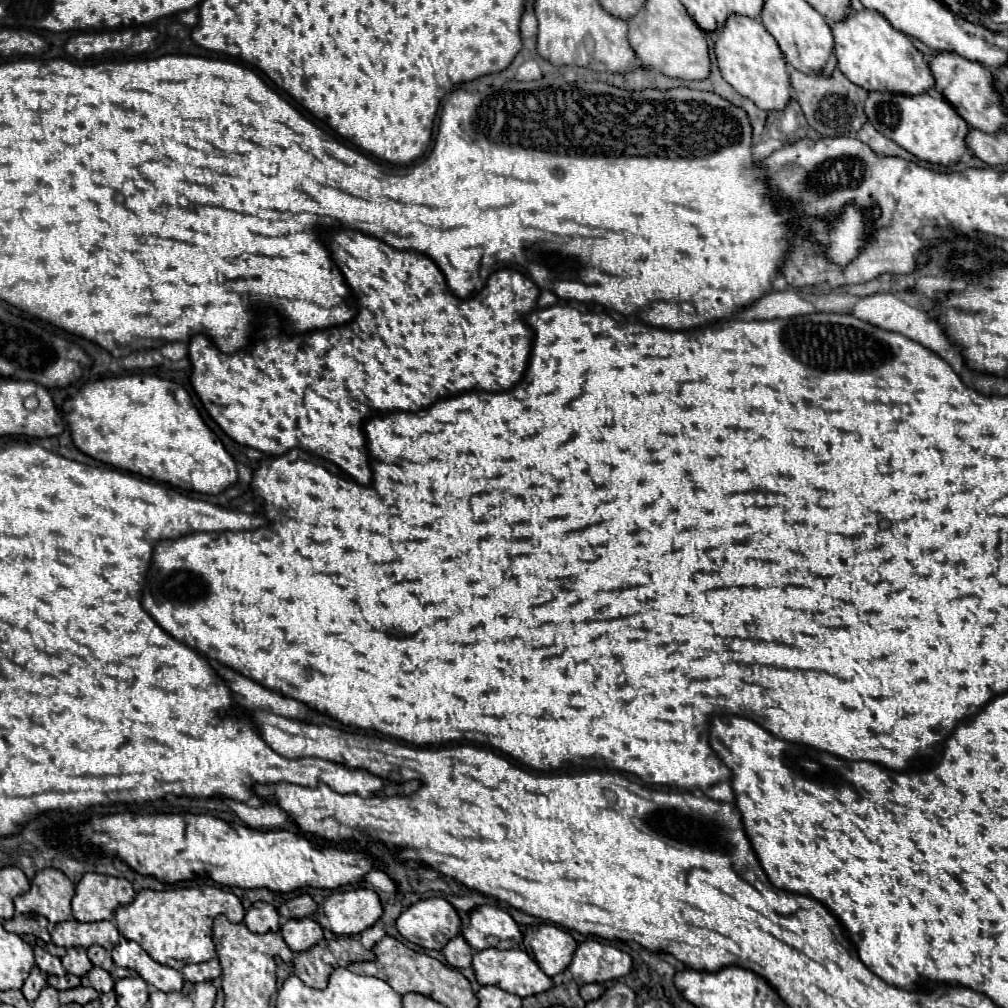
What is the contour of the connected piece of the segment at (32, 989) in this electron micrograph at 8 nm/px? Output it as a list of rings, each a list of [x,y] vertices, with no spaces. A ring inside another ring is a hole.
[[[34,966],[34,968],[30,970],[30,976],[26,978],[26,982],[24,982],[24,986],[22,986],[22,994],[26,996],[26,1000],[28,1000],[30,1004],[38,998],[40,990],[46,986],[46,978],[48,978],[48,974],[42,972],[38,966]]]

